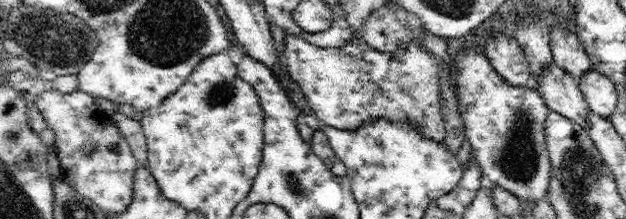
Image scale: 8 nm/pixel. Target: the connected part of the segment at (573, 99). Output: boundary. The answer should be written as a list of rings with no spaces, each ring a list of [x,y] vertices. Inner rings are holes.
[[[553,60],[537,77],[531,75],[528,86],[532,83],[538,83],[537,92],[548,109],[578,122],[587,131],[590,130],[590,110],[574,76],[558,67]]]

